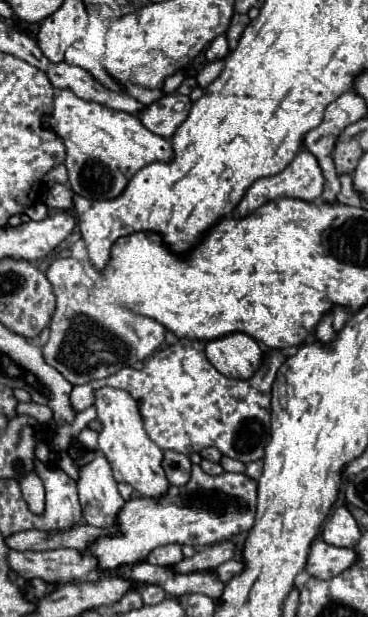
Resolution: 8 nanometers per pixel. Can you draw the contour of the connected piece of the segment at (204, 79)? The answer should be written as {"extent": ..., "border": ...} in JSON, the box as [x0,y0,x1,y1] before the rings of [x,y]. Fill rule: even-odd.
{"extent":[197,63,221,89],"border":[[[207,63],[207,67],[201,73],[197,73],[197,85],[205,89],[219,73],[221,73],[221,67],[209,67],[209,63]]]}

